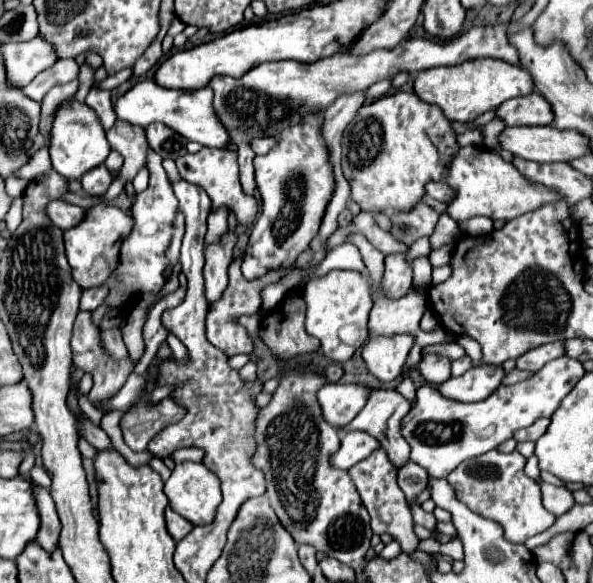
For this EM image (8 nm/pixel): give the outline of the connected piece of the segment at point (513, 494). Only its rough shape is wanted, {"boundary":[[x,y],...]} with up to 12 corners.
{"boundary":[[490,450],[446,480],[504,538],[536,536],[556,522],[526,458]]}

